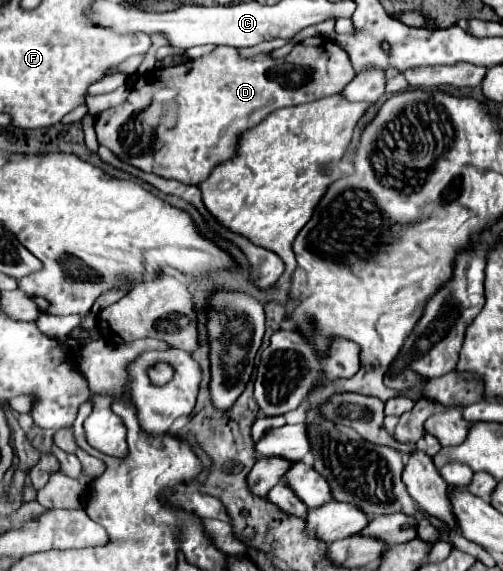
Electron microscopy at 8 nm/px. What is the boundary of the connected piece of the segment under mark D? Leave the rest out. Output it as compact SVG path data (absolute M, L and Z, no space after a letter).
M310 37L298 43L282 59L274 59L270 53L242 57L238 55L236 47L216 47L208 55L178 67L184 69L156 69L138 77L128 99L122 105L104 111L96 119L96 135L98 141L112 149L122 161L146 173L154 173L164 179L176 179L186 185L200 185L212 173L214 165L230 161L230 157L236 153L240 133L254 129L254 125L264 121L270 113L282 107L312 103L322 97L336 95L356 75L348 53L328 37Z

